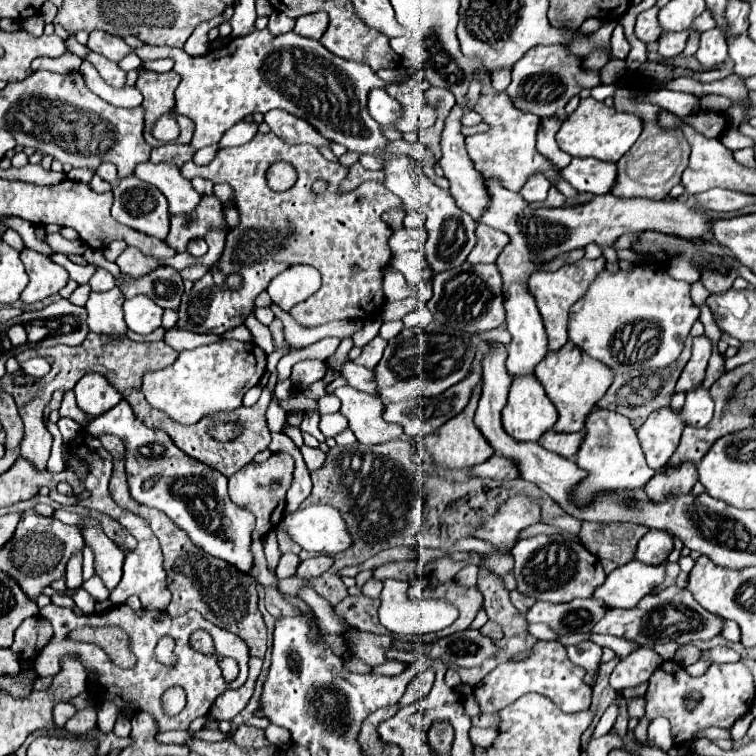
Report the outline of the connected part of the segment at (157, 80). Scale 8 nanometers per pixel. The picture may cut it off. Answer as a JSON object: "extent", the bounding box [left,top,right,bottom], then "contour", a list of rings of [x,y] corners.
{"extent":[136,70,180,146],"contour":[[[140,70],[140,74],[138,74],[136,88],[144,96],[144,102],[142,102],[142,108],[144,108],[144,140],[150,146],[160,144],[156,138],[152,138],[150,130],[162,114],[166,114],[168,110],[174,108],[174,90],[178,84],[180,84],[180,76],[174,70],[166,72],[166,74]]]}

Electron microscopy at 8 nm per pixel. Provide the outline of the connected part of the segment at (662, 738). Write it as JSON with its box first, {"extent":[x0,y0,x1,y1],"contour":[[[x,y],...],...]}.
{"extent":[648,718,674,752],"contour":[[[666,718],[652,720],[650,728],[648,728],[648,740],[652,740],[654,744],[658,744],[664,752],[670,750],[674,746],[672,736],[670,736],[670,722],[666,722]]]}

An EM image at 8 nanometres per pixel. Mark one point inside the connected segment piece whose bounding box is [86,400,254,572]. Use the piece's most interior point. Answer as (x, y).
(193, 495)

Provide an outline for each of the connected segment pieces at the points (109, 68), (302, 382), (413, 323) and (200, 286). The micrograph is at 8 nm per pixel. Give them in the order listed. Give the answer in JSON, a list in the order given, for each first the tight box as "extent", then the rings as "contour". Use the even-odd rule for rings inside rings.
[{"extent":[82,52,126,88],"contour":[[[90,52],[90,54],[84,56],[82,60],[90,62],[90,64],[98,70],[98,74],[104,78],[106,84],[110,84],[110,86],[114,86],[114,88],[122,88],[122,86],[124,86],[126,72],[120,70],[116,62],[110,62],[108,58],[104,58],[104,56],[96,54],[96,52]]]},{"extent":[290,360,327,387],"contour":[[[304,360],[292,367],[290,379],[295,387],[307,387],[321,380],[326,372],[327,367],[324,362],[319,360]]]},{"extent":[402,304,432,328],"contour":[[[422,304],[422,306],[418,306],[416,310],[412,310],[410,314],[406,314],[406,316],[402,318],[402,322],[404,322],[404,326],[406,326],[406,328],[426,326],[426,324],[430,324],[430,322],[432,322],[432,314],[430,314],[430,312],[428,312],[428,308]]]},{"extent":[178,134,402,334],"contour":[[[256,134],[248,144],[239,147],[219,149],[214,160],[208,166],[196,166],[194,162],[186,162],[182,166],[182,174],[192,180],[196,176],[208,178],[212,182],[226,182],[234,190],[234,202],[240,214],[240,224],[230,230],[230,236],[226,236],[226,248],[222,252],[222,258],[218,260],[218,266],[214,270],[208,270],[208,276],[194,282],[190,292],[182,294],[182,304],[178,308],[180,320],[178,326],[198,332],[198,334],[224,334],[226,330],[232,330],[234,326],[244,324],[248,315],[255,311],[255,298],[265,291],[274,276],[284,272],[288,266],[294,264],[308,264],[314,266],[322,274],[322,288],[315,292],[308,300],[297,304],[290,310],[290,315],[300,324],[306,327],[320,326],[332,322],[332,320],[368,320],[380,314],[384,306],[384,290],[382,290],[382,278],[390,266],[390,234],[392,230],[384,224],[382,214],[388,208],[402,208],[400,198],[396,198],[390,190],[386,190],[378,182],[364,182],[350,194],[336,194],[338,184],[346,178],[348,168],[326,160],[314,146],[306,144],[288,144],[282,142],[276,134]],[[274,162],[288,162],[298,172],[298,184],[294,184],[288,192],[274,192],[266,184],[266,170]],[[324,178],[328,182],[328,188],[324,194],[314,194],[312,184]],[[354,266],[360,268],[360,272],[354,272]],[[226,274],[242,274],[242,286],[238,290],[232,290],[226,286]]]}]

